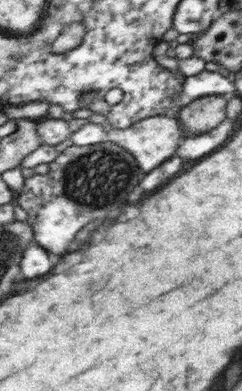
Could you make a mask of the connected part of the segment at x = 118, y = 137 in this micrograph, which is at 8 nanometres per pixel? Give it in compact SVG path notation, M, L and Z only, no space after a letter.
M164 114L139 120L128 128L111 128L105 136L106 140L131 153L136 164L140 164L140 170L150 172L174 156L182 134L176 118L166 118Z

